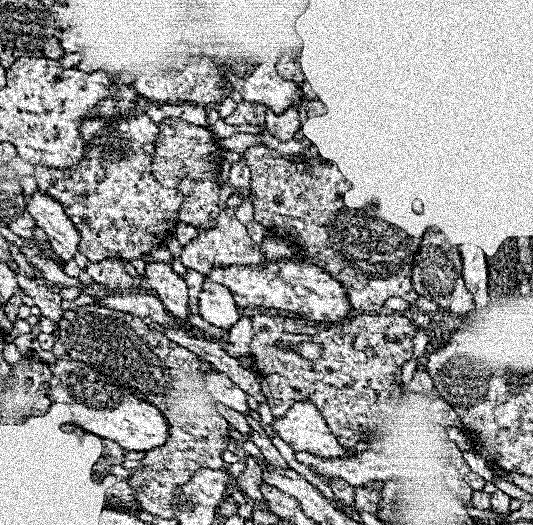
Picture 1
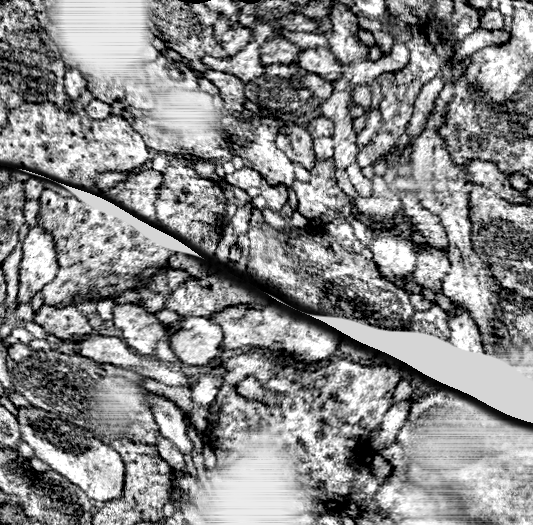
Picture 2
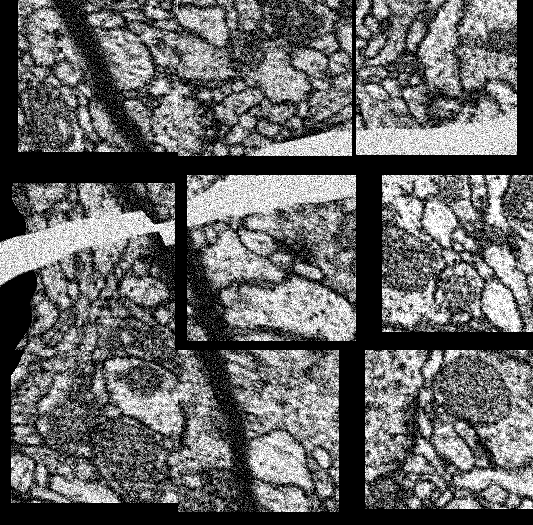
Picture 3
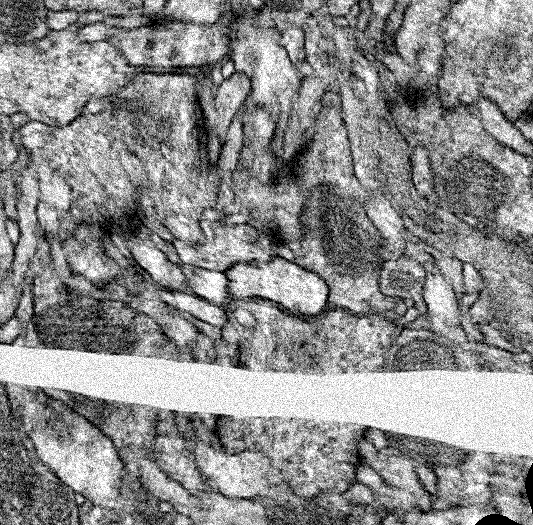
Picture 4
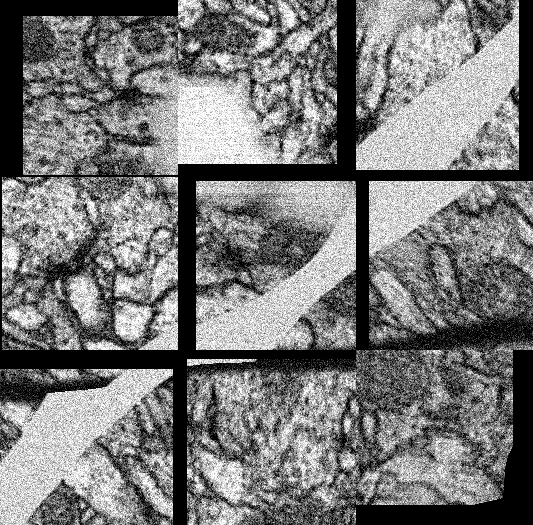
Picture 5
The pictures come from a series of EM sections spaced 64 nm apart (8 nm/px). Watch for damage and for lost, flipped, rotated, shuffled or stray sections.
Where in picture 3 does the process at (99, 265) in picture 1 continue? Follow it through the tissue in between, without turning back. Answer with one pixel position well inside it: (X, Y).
(152, 293)

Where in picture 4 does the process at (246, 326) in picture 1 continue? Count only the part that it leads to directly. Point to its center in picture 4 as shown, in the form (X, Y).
(230, 333)

